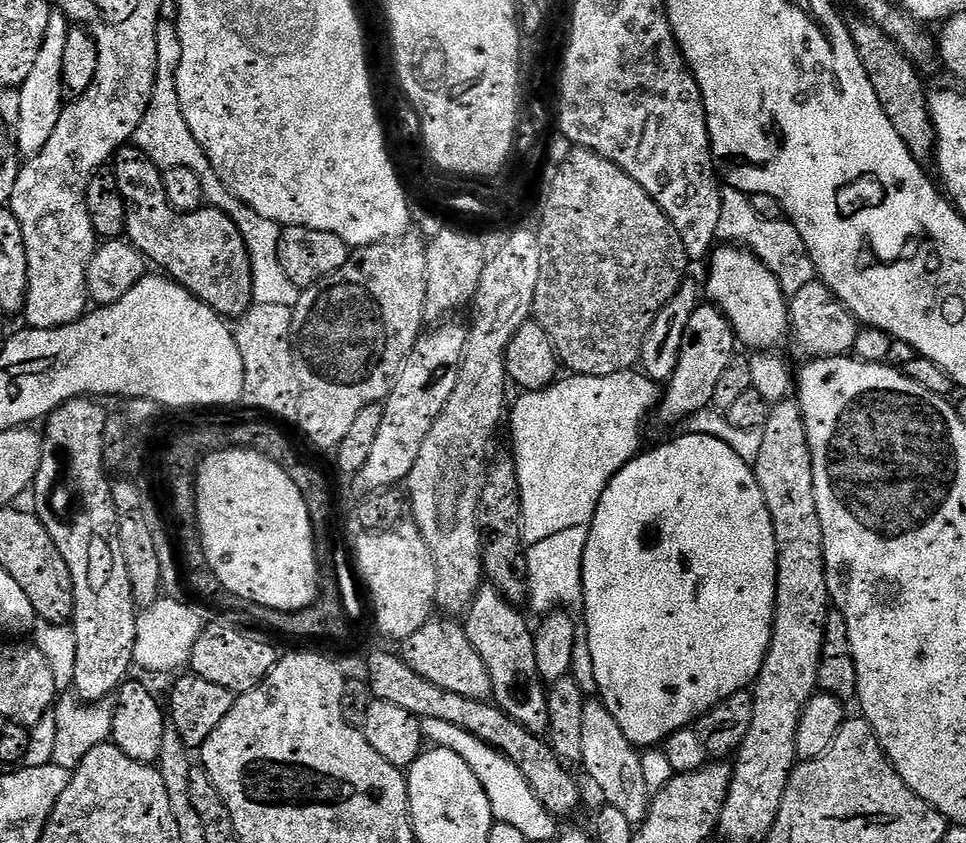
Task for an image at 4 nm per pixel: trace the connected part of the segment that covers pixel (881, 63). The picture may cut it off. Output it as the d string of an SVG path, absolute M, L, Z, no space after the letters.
M867 18L859 19L851 21L850 31L856 53L874 86L874 94L878 94L878 102L882 102L886 118L894 122L894 130L898 130L902 142L906 142L906 146L912 151L912 156L921 162L927 161L933 151L934 137L931 118L928 116L926 88L925 85L920 85L920 76L916 73L917 65L878 25Z

